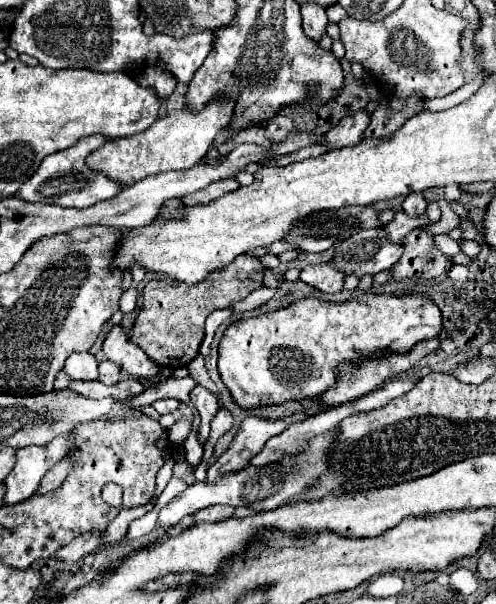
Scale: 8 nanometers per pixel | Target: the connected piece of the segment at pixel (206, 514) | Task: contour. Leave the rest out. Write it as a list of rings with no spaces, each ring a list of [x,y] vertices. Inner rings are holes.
[[[211,505],[209,509],[197,511],[193,517],[195,521],[223,521],[233,515],[233,507],[229,505]]]

